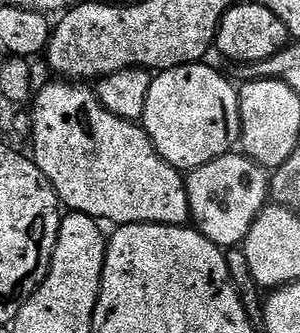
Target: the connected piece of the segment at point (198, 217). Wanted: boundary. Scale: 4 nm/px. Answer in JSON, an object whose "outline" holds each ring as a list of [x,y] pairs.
{"outline":[[[242,153],[217,157],[190,172],[186,180],[190,222],[196,231],[224,249],[235,249],[242,244],[253,221],[269,203],[268,172]]]}

